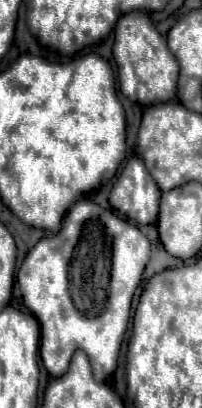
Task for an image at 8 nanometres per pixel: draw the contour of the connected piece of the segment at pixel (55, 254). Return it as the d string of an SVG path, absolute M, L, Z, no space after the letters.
M77 200L69 208L59 234L51 238L45 236L35 244L35 248L25 256L17 272L17 282L23 294L23 304L31 310L31 314L37 320L41 320L39 354L51 376L57 378L63 372L67 372L71 354L79 348L91 360L91 370L95 380L103 382L115 372L119 348L129 326L131 300L141 282L141 274L147 262L149 262L149 240L139 232L139 228L91 200Z

